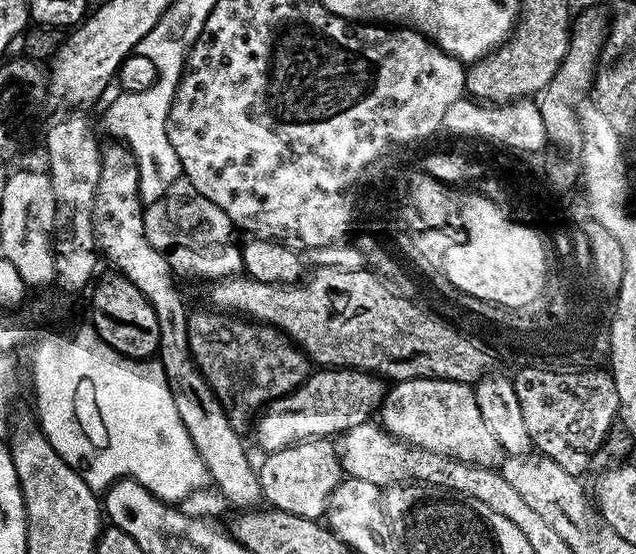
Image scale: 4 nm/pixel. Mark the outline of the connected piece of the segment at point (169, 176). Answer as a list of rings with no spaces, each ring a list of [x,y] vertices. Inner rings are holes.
[[[119,95],[119,98],[108,107],[103,113],[103,125],[112,133],[112,138],[122,139],[134,153],[139,169],[139,192],[146,204],[156,204],[162,200],[169,187],[177,180],[182,178],[183,168],[181,167],[180,157],[175,151],[172,138],[169,136],[169,125],[163,122],[163,113],[155,105],[130,105],[128,98]]]

